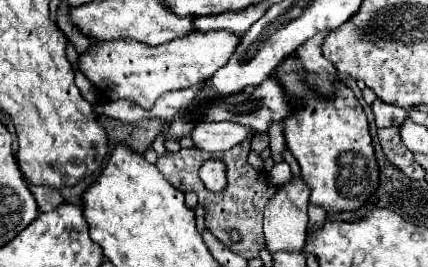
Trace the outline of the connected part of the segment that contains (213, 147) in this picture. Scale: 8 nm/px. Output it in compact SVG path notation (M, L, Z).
M200 123L196 131L192 131L192 141L202 151L228 151L234 145L242 143L248 133L252 133L250 127L238 125L238 123Z

